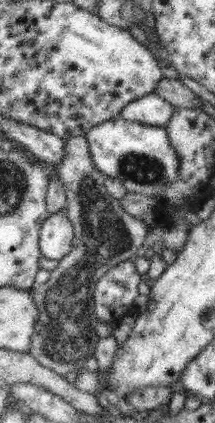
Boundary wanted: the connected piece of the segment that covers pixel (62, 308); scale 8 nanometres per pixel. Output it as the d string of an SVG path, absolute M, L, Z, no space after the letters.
M85 135L66 139L65 155L56 168L67 191L66 213L73 225L72 250L58 263L46 283L30 289L40 317L28 352L40 365L66 377L81 371L86 359L94 355L99 339L93 296L96 283L108 269L142 252L147 227L126 213L119 200L109 194L105 186L107 176L95 168Z

